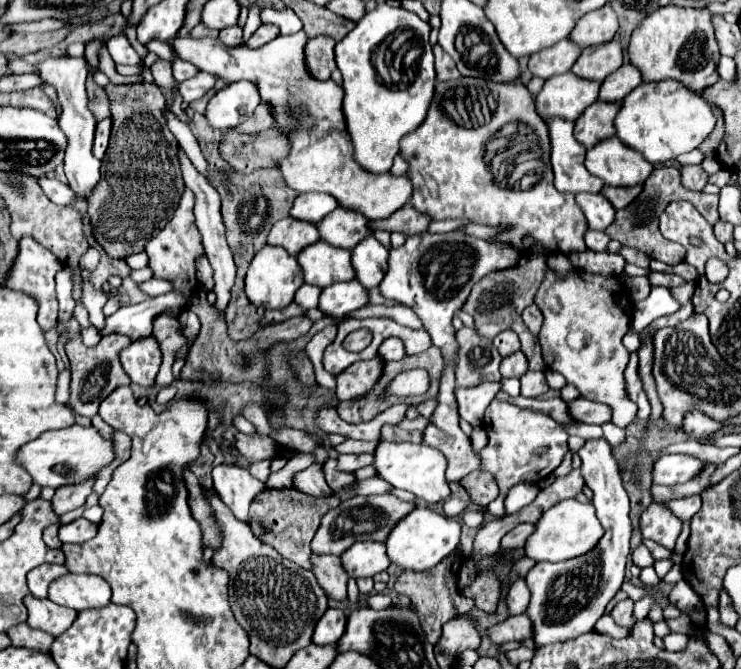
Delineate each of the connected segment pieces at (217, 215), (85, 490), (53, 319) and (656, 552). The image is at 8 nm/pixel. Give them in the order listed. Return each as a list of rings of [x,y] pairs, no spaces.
[[[179,148],[179,160],[181,160],[185,186],[195,192],[195,224],[203,236],[205,254],[207,254],[213,270],[215,270],[215,288],[213,288],[217,294],[215,306],[217,306],[217,310],[223,312],[229,304],[229,290],[231,290],[233,280],[235,280],[235,264],[233,264],[233,254],[231,254],[227,240],[225,240],[225,226],[223,226],[223,216],[221,216],[221,198],[219,198],[217,190],[195,170],[195,166],[191,164],[191,160],[187,158],[187,154],[181,148]]]
[[[87,480],[87,482],[81,482],[81,484],[75,484],[75,486],[63,486],[63,488],[57,488],[53,500],[51,500],[51,506],[53,506],[53,512],[57,516],[69,512],[69,510],[75,510],[79,506],[85,504],[87,496],[91,494],[91,488],[93,488],[93,482],[95,480]]]
[[[27,236],[19,240],[19,248],[17,248],[17,256],[7,272],[7,280],[5,286],[11,290],[23,290],[31,296],[37,298],[39,302],[39,316],[37,322],[41,326],[43,332],[51,330],[57,326],[57,294],[55,294],[55,274],[63,268],[63,264],[59,262],[59,258],[55,258],[55,254],[51,254],[47,248],[43,248],[39,242],[35,242],[35,238]]]
[[[643,540],[643,544],[649,548],[649,552],[653,554],[653,558],[655,558],[655,560],[663,560],[663,558],[669,558],[669,556],[671,556],[671,552],[669,552],[667,548],[663,548],[663,546],[655,544],[653,540]]]

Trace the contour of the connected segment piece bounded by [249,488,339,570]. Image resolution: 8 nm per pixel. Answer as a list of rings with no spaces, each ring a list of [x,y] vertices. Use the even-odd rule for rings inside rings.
[[[267,488],[259,492],[251,502],[251,512],[249,512],[251,530],[259,540],[271,544],[283,558],[311,570],[311,546],[307,554],[307,542],[315,536],[321,518],[335,506],[339,506],[337,496],[313,498],[309,502],[309,496],[299,492],[297,488],[281,488],[281,490]]]

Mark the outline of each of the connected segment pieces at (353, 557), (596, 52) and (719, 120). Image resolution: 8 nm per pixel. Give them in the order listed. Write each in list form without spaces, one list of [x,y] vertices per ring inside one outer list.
[[[357,542],[343,552],[341,560],[347,574],[353,578],[369,578],[387,570],[391,564],[387,558],[387,548],[381,542]]]
[[[611,40],[607,44],[585,48],[571,70],[581,78],[603,82],[621,64],[623,64],[623,48],[617,40]]]
[[[711,106],[716,116],[716,125],[713,132],[711,132],[711,134],[709,134],[709,136],[699,146],[704,155],[707,157],[716,156],[718,145],[724,135],[724,119],[722,112],[717,106]]]

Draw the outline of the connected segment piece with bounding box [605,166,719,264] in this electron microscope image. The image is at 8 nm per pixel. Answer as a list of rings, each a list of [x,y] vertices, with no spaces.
[[[663,166],[663,168],[655,168],[651,172],[651,176],[645,180],[643,192],[635,198],[635,202],[631,202],[627,208],[623,208],[623,210],[617,212],[615,222],[611,226],[607,226],[605,232],[609,234],[609,238],[615,238],[615,240],[619,240],[625,246],[639,248],[641,252],[645,252],[647,256],[651,256],[655,260],[661,260],[665,264],[679,264],[685,258],[685,249],[680,244],[673,244],[673,242],[669,242],[669,240],[665,240],[661,236],[661,232],[659,232],[659,216],[657,216],[673,200],[687,200],[687,202],[691,202],[703,214],[703,218],[709,220],[711,224],[715,224],[719,220],[719,212],[717,212],[719,196],[687,190],[681,184],[681,170],[679,168],[673,168],[673,166]]]

